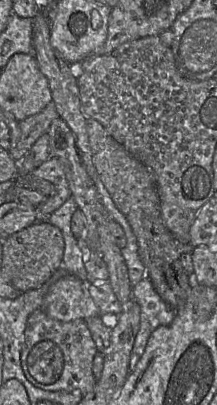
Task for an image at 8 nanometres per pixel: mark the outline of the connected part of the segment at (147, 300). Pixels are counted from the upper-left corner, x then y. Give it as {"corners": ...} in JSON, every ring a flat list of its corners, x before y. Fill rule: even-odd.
{"corners":[[147,276,132,286,132,300,137,302,140,306,140,325,129,359,130,372,135,368,136,364,141,358,152,332,160,326,170,325,175,316,175,311,172,310,169,305,162,300]]}

